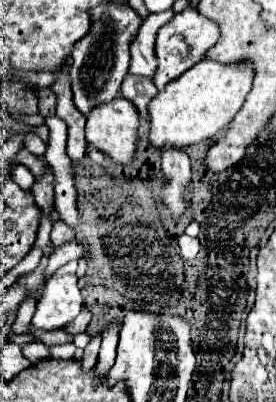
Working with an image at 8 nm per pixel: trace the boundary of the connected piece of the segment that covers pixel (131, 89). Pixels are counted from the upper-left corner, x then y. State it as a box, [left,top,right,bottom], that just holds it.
[120,73,158,117]

